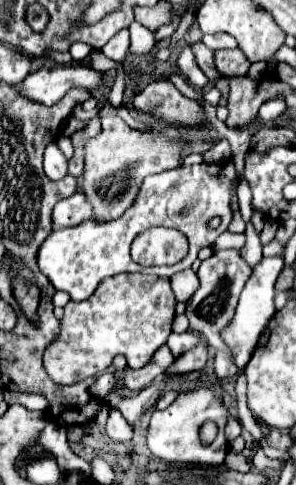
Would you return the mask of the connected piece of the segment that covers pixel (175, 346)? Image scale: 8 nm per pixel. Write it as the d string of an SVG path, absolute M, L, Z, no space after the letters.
M186 331L186 333L182 333L182 335L176 335L176 333L172 333L170 337L168 337L168 347L170 347L170 351L172 351L172 355L174 357L178 357L178 355L182 355L182 353L186 353L188 349L192 349L194 345L198 345L198 341L200 341L200 337L196 335L196 333L192 333L192 331Z

